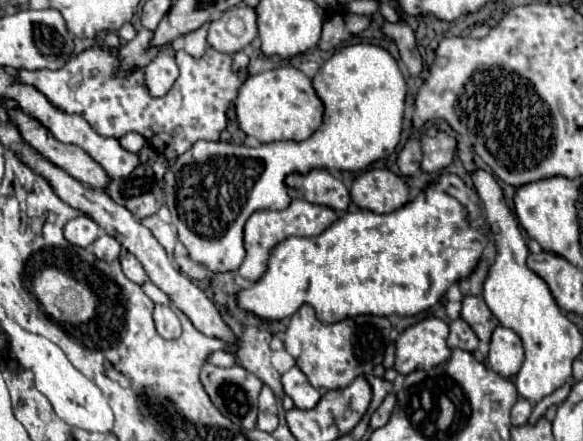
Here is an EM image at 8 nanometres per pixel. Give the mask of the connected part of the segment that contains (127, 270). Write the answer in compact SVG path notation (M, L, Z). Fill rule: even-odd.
M124 251L124 253L120 255L120 263L122 263L122 271L124 271L124 275L126 275L130 281L142 285L142 283L148 279L148 275L146 275L142 263L140 263L132 253Z

